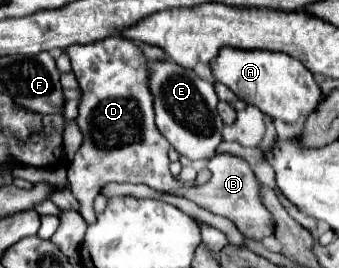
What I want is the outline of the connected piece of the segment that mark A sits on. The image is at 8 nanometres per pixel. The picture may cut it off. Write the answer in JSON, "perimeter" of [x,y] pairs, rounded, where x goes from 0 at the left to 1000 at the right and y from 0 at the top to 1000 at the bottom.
{"perimeter":[[[661,175],[619,250],[637,302],[678,325],[708,369],[755,392],[802,444],[873,459],[891,429],[914,429],[950,377],[950,332],[932,310],[926,280],[897,250],[897,235],[885,235],[885,220],[838,198],[702,190],[684,175]]]}

